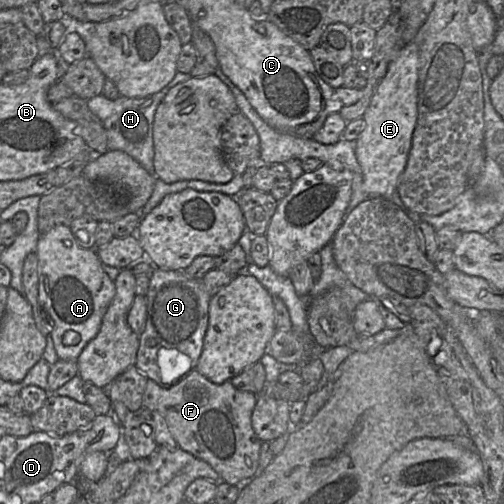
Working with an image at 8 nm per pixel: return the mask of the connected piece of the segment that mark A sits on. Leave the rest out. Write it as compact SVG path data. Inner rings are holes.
M56 226L47 233L40 235L35 253L38 258L38 302L45 315L53 320L49 335L53 340L58 359L76 361L84 347L99 332L103 316L116 293L114 281L104 272L96 249L80 247L68 226ZM66 331L77 332L80 335L79 343L65 346L62 343L62 337Z

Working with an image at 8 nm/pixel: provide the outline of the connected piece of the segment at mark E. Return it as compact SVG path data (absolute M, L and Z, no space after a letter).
M414 41L407 43L404 48L399 52L397 57L389 64L387 74L385 77L378 83L375 88L374 94L370 100L370 104L367 107L363 118L366 123L364 131L359 135L356 140L356 158L361 167L363 174L363 189L369 196L381 196L389 197L394 192L397 191L398 181L402 173L404 172L409 158L409 153L412 147L412 137L417 124L418 119L418 108L417 108L417 84L418 84L418 70L419 70L419 47Z

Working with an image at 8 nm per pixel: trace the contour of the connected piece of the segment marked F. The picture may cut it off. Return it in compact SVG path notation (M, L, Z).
M192 369L171 386L161 387L148 379L142 398L144 408L159 412L165 419L178 447L207 462L218 473L220 481L230 485L236 485L242 479L252 479L258 474L262 442L252 427L252 413L256 402L257 394L238 390L231 381L214 384L196 369Z

